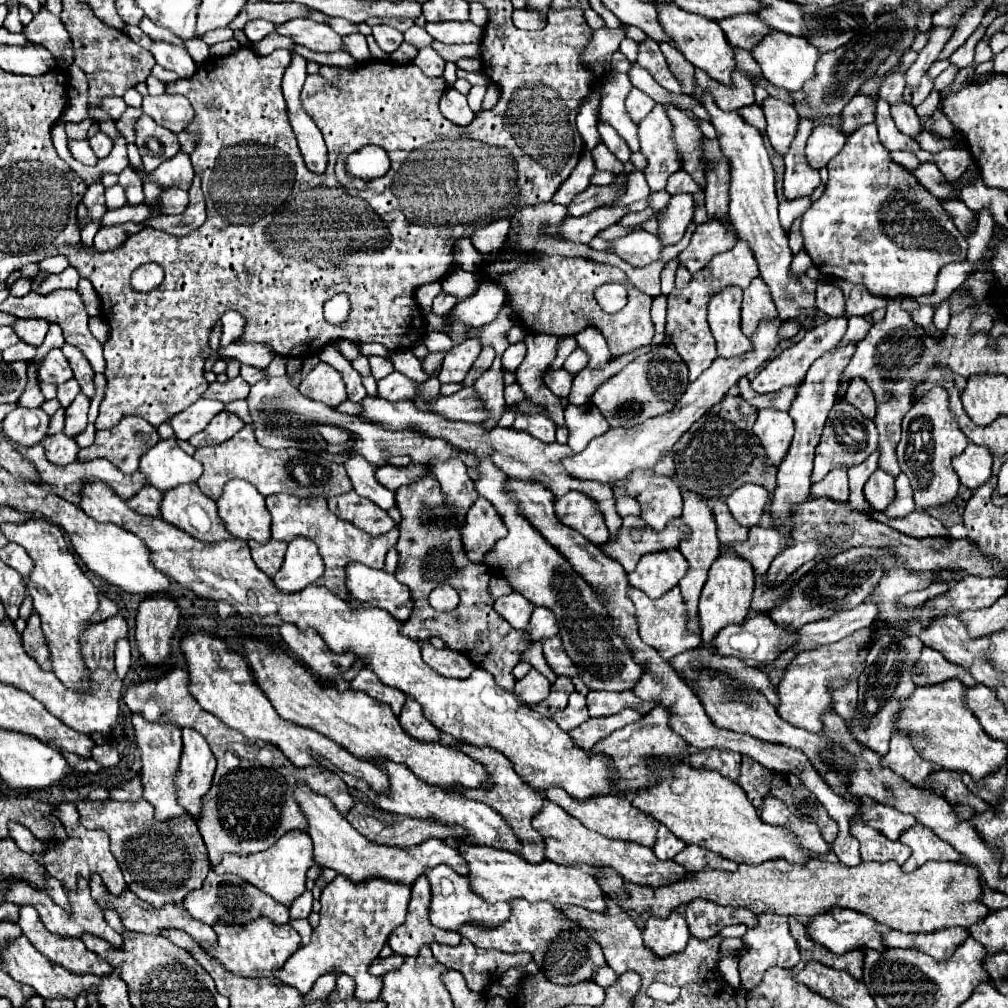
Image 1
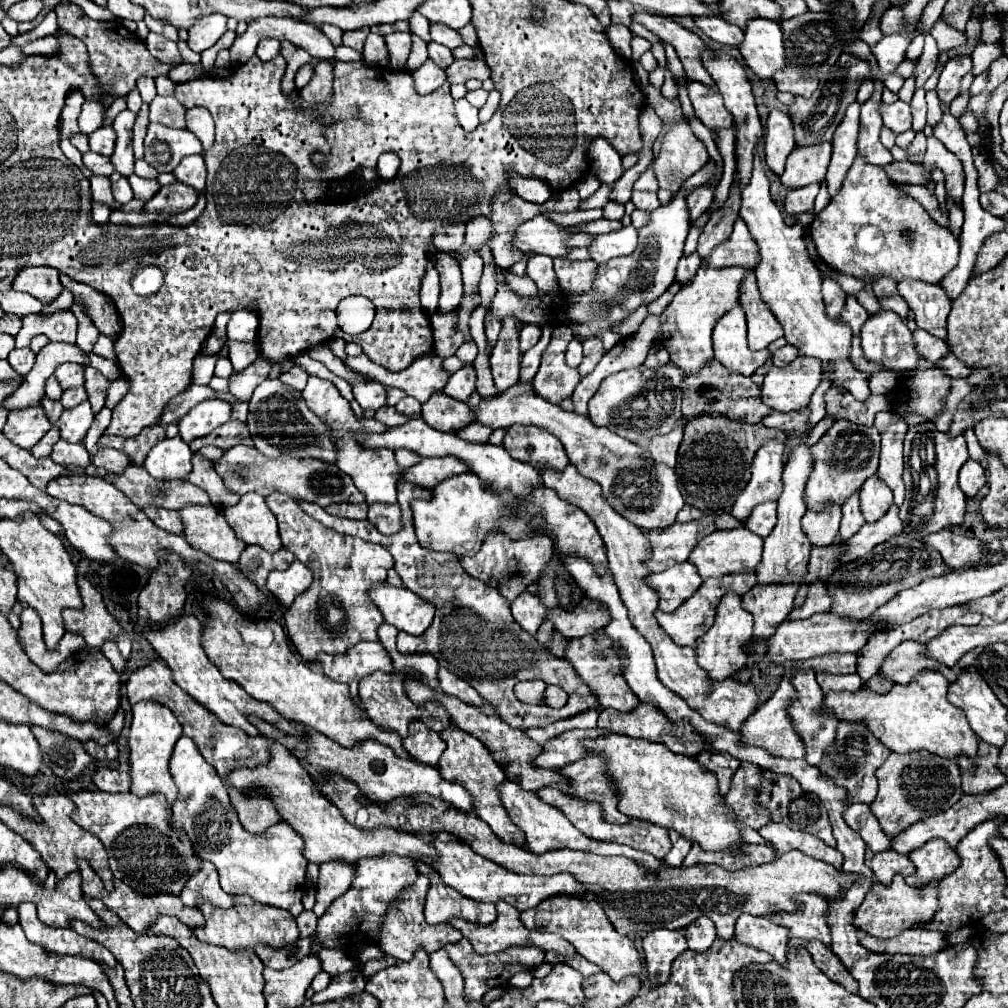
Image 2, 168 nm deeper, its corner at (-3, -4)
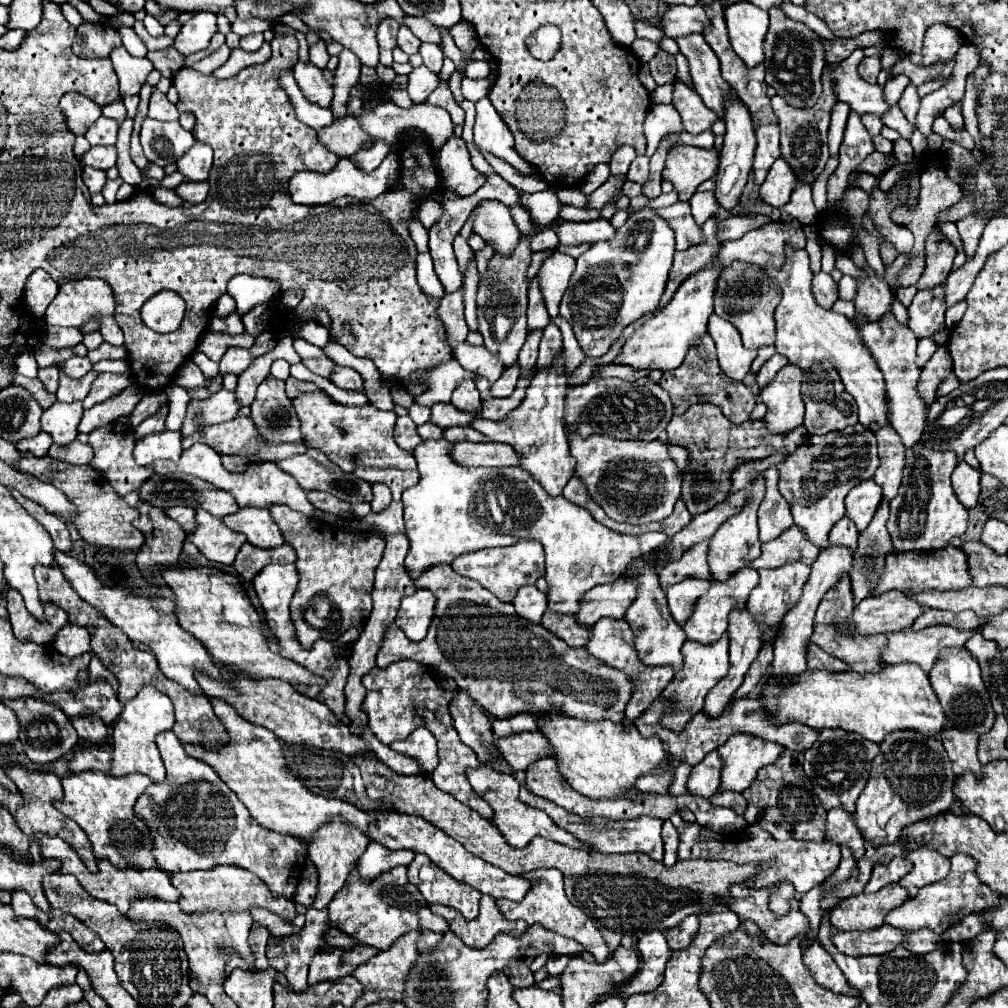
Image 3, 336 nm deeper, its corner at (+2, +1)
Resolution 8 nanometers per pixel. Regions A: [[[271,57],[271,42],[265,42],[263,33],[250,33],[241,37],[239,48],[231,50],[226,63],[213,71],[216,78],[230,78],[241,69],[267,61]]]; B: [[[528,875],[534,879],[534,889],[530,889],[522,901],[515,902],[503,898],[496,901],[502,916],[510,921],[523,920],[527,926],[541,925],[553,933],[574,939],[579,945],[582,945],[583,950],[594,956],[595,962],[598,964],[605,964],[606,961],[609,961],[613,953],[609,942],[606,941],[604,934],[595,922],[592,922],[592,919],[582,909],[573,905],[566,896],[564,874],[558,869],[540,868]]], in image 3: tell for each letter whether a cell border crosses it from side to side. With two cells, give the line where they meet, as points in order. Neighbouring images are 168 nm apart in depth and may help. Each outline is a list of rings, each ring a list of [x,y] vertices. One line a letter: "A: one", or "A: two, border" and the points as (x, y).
A: two, border (265, 42), (252, 51), (239, 48)
B: one

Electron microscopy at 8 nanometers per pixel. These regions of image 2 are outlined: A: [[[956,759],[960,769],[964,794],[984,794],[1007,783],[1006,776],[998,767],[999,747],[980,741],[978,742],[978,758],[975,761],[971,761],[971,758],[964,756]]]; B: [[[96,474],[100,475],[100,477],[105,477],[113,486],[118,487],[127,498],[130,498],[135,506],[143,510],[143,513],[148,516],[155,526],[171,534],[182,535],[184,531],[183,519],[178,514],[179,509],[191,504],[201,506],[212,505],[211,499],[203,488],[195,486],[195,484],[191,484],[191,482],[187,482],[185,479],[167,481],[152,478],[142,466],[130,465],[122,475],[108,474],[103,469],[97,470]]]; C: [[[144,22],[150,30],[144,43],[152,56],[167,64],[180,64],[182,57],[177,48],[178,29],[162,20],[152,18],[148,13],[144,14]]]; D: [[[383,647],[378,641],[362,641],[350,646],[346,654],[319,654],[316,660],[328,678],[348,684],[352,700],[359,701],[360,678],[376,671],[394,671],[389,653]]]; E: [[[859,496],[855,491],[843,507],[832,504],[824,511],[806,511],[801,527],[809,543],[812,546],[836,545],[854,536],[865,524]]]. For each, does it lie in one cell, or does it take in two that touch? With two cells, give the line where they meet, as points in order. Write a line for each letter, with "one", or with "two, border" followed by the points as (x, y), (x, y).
A: one
B: two, border (143, 510), (148, 505), (155, 505), (177, 511)
C: two, border (150, 31), (162, 34), (176, 43)
D: one
E: two, border (842, 507), (837, 531), (837, 537), (841, 541)

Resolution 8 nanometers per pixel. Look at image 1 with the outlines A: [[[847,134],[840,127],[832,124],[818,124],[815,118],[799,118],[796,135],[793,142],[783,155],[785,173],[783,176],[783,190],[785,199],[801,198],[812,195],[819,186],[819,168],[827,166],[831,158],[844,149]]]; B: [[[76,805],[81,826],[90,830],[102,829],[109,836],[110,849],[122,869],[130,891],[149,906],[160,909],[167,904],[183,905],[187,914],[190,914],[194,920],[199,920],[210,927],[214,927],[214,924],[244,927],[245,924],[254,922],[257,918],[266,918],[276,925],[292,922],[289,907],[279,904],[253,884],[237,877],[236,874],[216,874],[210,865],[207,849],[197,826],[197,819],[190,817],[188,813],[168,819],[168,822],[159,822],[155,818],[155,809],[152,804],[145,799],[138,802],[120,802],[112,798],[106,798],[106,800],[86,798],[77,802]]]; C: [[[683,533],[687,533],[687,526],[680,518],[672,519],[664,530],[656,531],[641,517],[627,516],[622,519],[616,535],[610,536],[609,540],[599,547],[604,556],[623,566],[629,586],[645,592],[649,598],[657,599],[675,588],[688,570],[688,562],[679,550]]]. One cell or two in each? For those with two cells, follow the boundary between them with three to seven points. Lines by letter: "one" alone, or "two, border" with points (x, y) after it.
A: two, border (817, 123), (809, 133), (804, 149), (805, 158), (817, 170)
B: two, border (211, 868), (203, 879), (202, 884), (183, 899), (183, 904)
C: two, border (678, 548), (671, 547), (646, 552), (636, 562), (635, 567), (627, 573)

